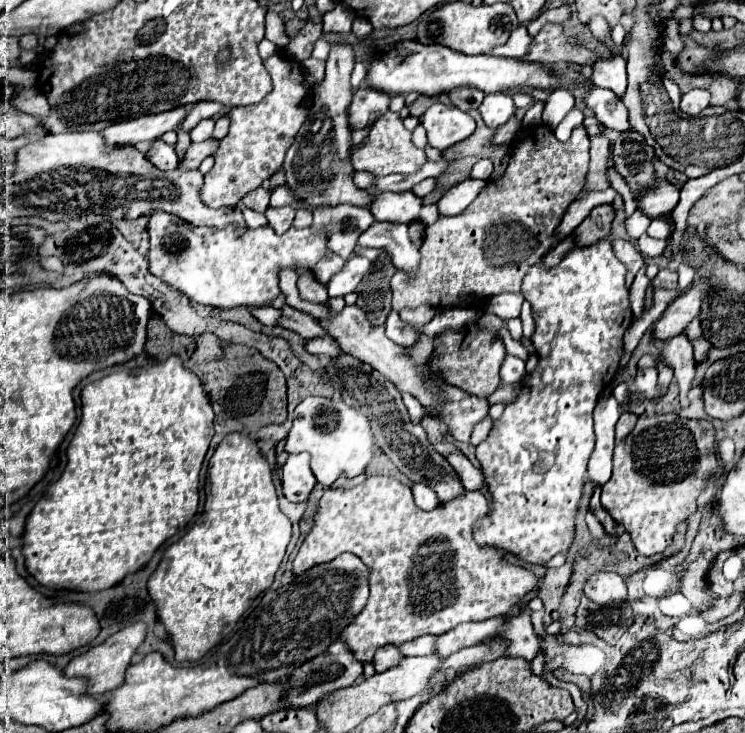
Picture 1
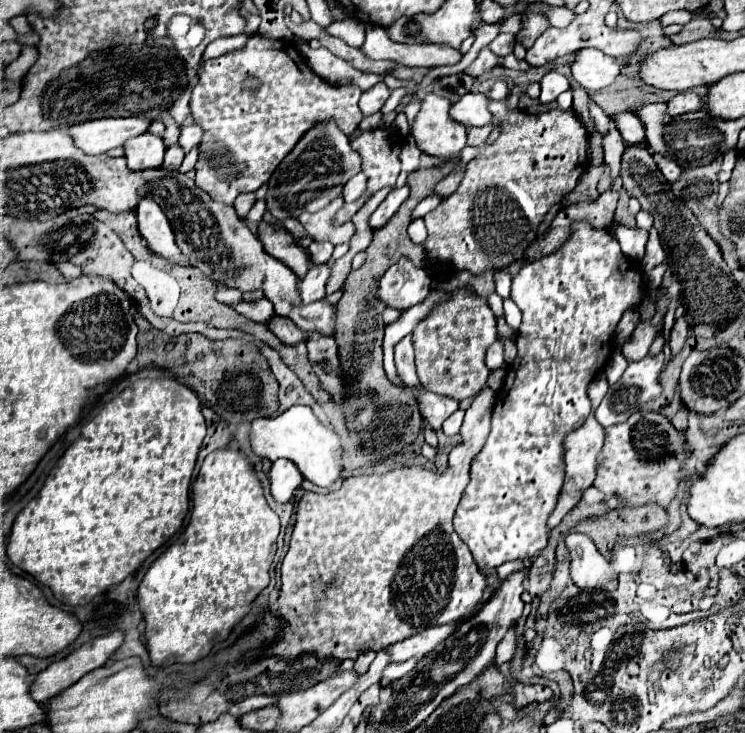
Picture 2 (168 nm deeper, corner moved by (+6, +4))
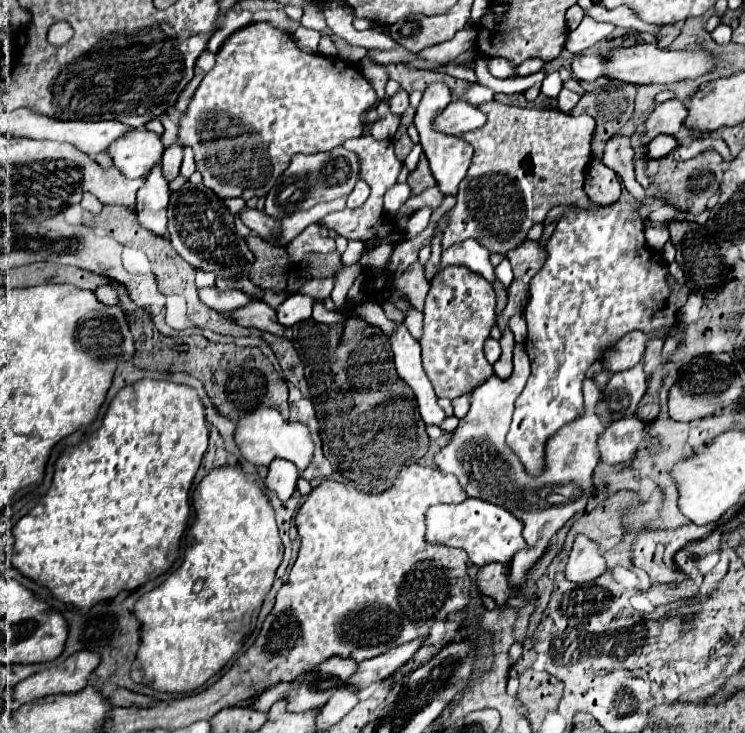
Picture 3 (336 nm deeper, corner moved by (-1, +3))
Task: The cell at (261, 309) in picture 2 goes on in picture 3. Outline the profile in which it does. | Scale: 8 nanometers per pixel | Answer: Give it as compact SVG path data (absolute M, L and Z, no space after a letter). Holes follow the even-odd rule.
M218 286L200 288L198 296L200 296L200 300L206 306L210 306L212 310L216 310L220 314L238 310L238 308L246 306L248 302L252 302L252 298L248 294L244 294L244 292L238 292L238 290L220 290Z

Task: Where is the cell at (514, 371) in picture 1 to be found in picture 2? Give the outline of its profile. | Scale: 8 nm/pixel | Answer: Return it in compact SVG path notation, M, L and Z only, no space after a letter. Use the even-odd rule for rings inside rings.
M495 341L487 349L487 367L491 371L499 371L499 369L505 369L507 367L507 363L505 363L505 349L503 349L503 343L501 341Z

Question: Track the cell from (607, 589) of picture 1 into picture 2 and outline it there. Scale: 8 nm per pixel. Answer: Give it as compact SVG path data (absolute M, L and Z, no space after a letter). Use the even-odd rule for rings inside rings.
M569 533L565 543L571 551L571 579L579 589L617 589L617 573L613 565L597 551L589 537Z

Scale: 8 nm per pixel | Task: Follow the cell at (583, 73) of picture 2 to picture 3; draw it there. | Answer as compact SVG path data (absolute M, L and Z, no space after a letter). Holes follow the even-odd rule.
M582 54L582 56L576 56L572 60L572 74L578 80L584 80L584 82L600 80L602 78L602 68L606 68L606 66L604 66L604 60L598 58L598 56Z

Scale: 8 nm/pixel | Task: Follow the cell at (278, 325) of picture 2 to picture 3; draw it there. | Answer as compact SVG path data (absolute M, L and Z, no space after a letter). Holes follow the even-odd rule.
M254 300L252 304L248 304L244 308L238 308L238 310L232 310L224 316L228 320L234 320L240 326L246 326L246 328L248 326L258 328L258 330L264 330L264 332L270 332L270 334L276 334L276 336L284 334L284 328L276 324L274 310L262 300Z

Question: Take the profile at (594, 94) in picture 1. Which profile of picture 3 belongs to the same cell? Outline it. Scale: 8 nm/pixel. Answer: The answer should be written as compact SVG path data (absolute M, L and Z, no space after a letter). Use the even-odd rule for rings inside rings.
M658 136L654 142L650 142L648 148L648 158L664 158L668 156L672 150L676 150L680 144L676 142L674 136Z

